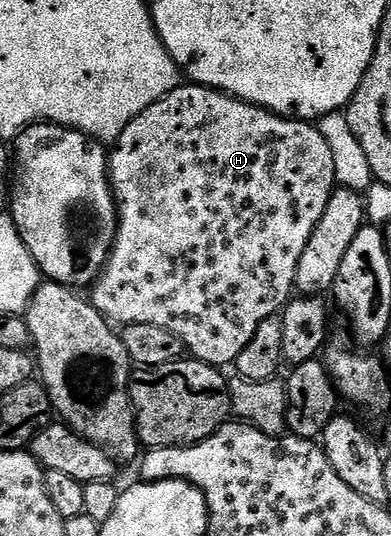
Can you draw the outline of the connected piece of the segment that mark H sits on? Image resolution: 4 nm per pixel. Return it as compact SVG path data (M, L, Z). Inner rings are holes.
M199 85L177 87L169 95L150 105L150 109L140 111L138 117L129 121L122 134L116 136L116 142L111 148L108 177L112 180L112 195L118 204L116 240L112 243L108 264L98 282L91 288L92 306L97 307L105 319L116 325L133 323L170 329L172 336L182 344L183 350L184 347L188 350L185 352L191 358L221 369L227 368L227 363L228 366L235 364L238 353L246 349L250 337L254 337L258 330L258 325L262 325L262 321L266 321L271 315L280 315L284 306L293 298L296 285L294 273L298 273L298 260L306 250L310 233L314 233L314 225L322 221L322 213L326 213L332 192L338 187L334 153L330 153L330 145L326 145L326 137L322 137L319 126L302 119L287 119L285 115L276 115L265 107L243 103L234 95Z

